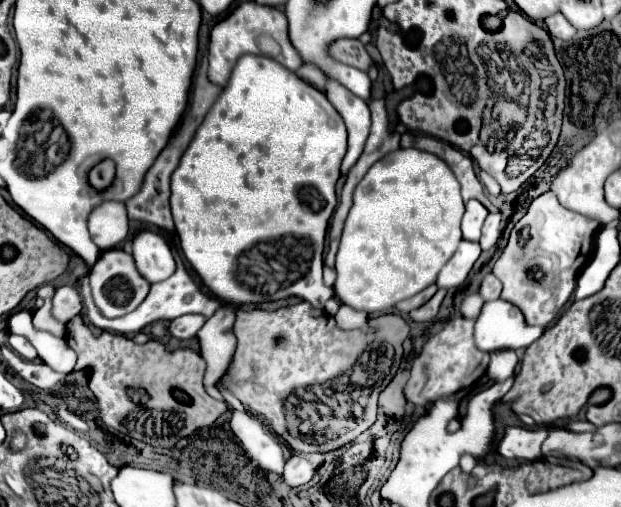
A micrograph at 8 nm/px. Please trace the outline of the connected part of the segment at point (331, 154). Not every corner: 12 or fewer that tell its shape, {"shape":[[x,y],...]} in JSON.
{"shape":[[243,54],[171,174],[179,246],[225,302],[323,308],[346,150],[321,90]]}

